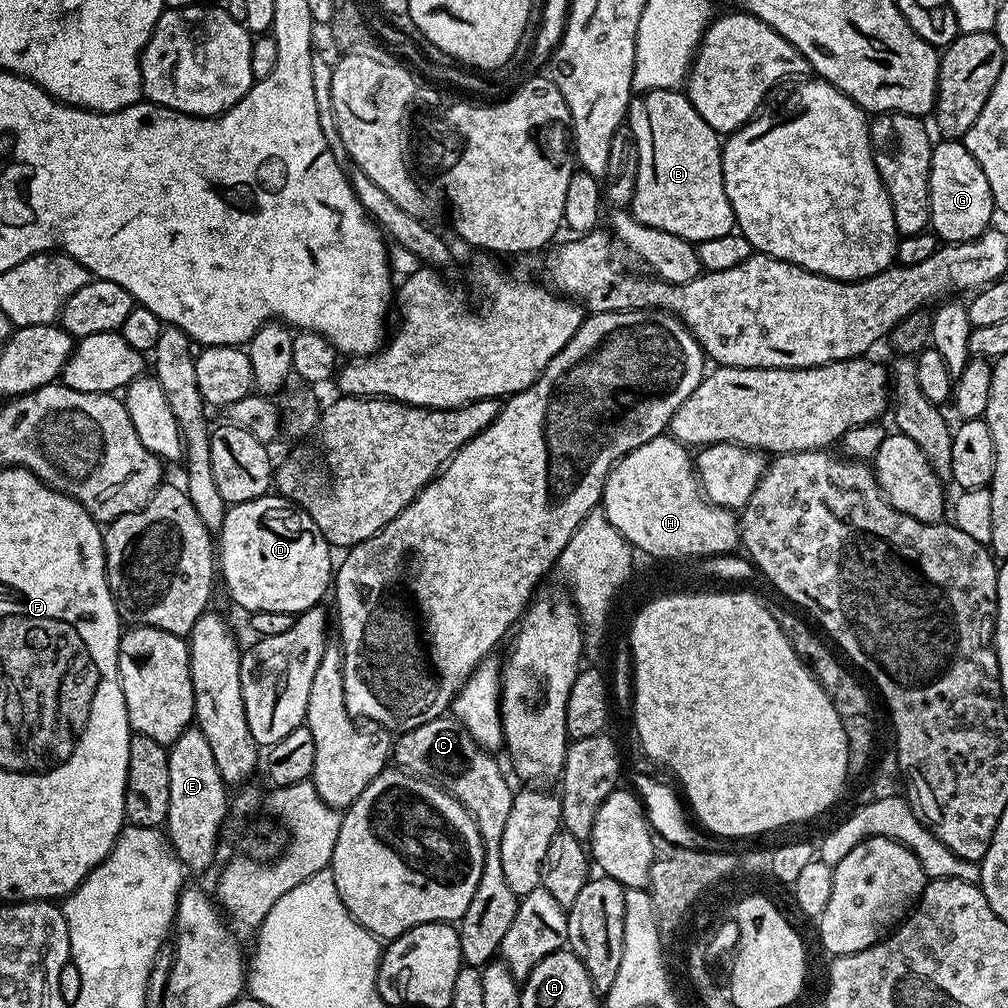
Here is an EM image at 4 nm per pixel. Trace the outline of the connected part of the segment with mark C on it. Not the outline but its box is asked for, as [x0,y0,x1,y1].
[394,714,520,969]

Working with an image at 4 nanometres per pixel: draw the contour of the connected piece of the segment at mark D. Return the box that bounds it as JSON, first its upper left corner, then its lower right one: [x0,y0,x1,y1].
[218,496,334,614]

